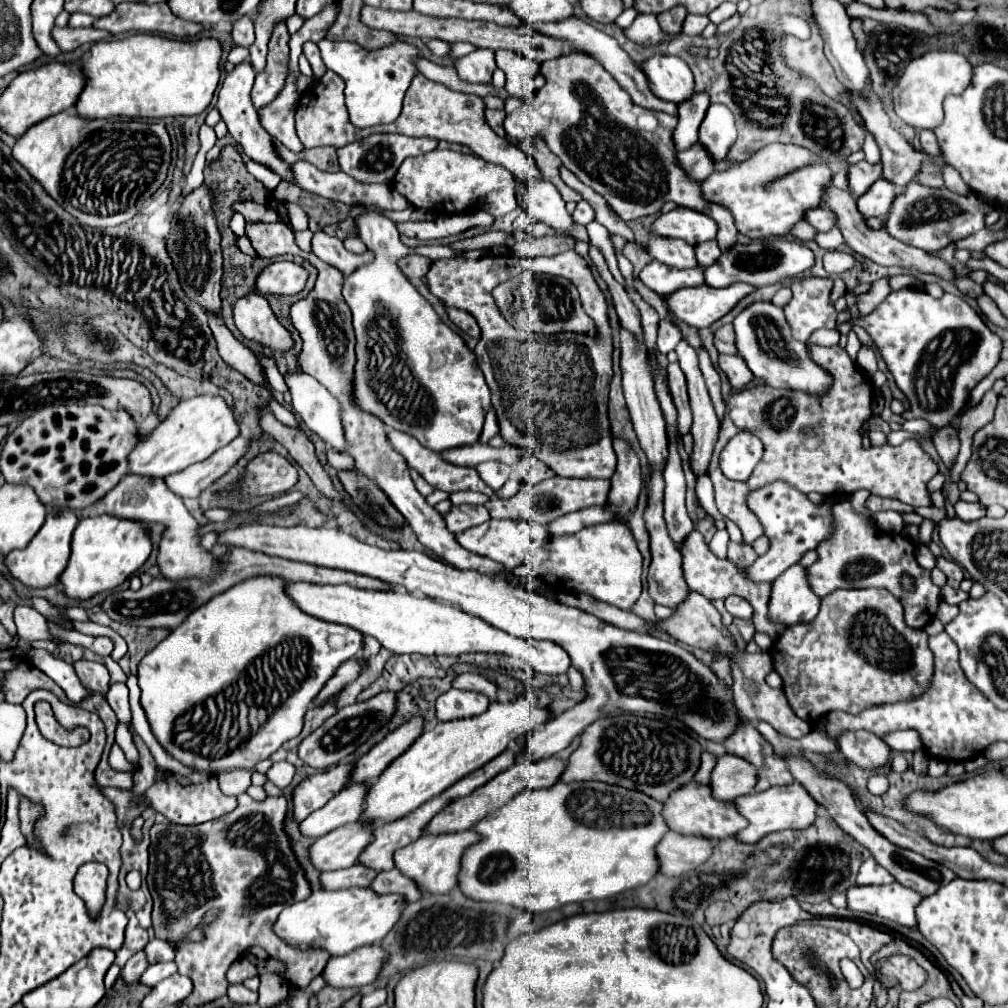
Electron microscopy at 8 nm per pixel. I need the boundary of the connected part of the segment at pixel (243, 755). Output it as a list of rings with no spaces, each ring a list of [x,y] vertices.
[[[250,578],[196,608],[156,650],[142,658],[138,666],[142,706],[158,742],[182,764],[212,772],[251,769],[252,784],[263,786],[267,777],[254,771],[254,764],[266,760],[286,740],[302,732],[310,702],[334,676],[338,666],[356,656],[362,646],[360,632],[302,612],[288,598],[284,578]]]

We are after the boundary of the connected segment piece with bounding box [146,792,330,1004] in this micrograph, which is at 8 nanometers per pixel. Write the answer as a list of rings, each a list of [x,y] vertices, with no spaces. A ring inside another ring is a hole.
[[[244,792],[238,796],[238,808],[224,818],[196,826],[154,824],[150,828],[150,872],[146,882],[150,892],[162,892],[162,902],[156,904],[152,916],[156,936],[180,942],[210,908],[222,910],[204,942],[184,944],[176,954],[178,972],[188,974],[194,982],[190,1004],[206,1004],[224,996],[228,988],[226,970],[250,946],[262,946],[270,958],[286,962],[284,978],[296,988],[306,988],[324,970],[330,958],[326,950],[296,950],[272,930],[278,914],[288,904],[300,902],[312,892],[284,832],[286,812],[286,798],[254,802]],[[264,852],[274,852],[274,860],[268,860]]]

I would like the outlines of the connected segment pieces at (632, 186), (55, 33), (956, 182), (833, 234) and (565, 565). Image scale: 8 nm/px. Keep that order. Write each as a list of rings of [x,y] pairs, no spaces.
[[[580,52],[542,62],[540,74],[546,78],[546,84],[536,92],[536,98],[530,100],[528,108],[518,108],[516,112],[506,116],[504,130],[508,136],[518,138],[518,140],[536,138],[536,136],[542,138],[548,144],[548,148],[562,160],[562,164],[572,174],[576,174],[580,182],[584,182],[594,192],[598,192],[624,222],[650,216],[650,214],[658,214],[664,202],[676,202],[678,206],[692,208],[696,212],[710,216],[718,224],[716,242],[722,252],[728,252],[736,244],[738,230],[734,226],[732,214],[718,204],[710,204],[702,200],[700,184],[686,180],[686,174],[676,164],[672,132],[678,120],[674,116],[668,116],[664,112],[652,112],[634,104],[630,94],[622,90],[622,86],[612,78],[612,74],[604,70],[604,66],[600,66],[592,56],[586,56]]]
[[[54,26],[52,28],[52,38],[60,46],[62,52],[70,52],[70,50],[76,50],[78,46],[82,46],[82,44],[106,40],[108,32],[96,30],[96,28],[68,28],[68,26],[58,28],[58,26]]]
[[[944,164],[944,186],[952,192],[968,192],[968,186],[964,184],[964,180],[960,178],[960,172],[950,166],[950,164]]]
[[[832,228],[832,230],[824,232],[824,234],[820,234],[820,232],[818,232],[818,234],[816,234],[816,238],[814,238],[814,242],[816,242],[820,248],[824,248],[824,250],[838,250],[838,248],[842,246],[844,238],[842,238],[840,230]]]
[[[624,522],[598,524],[582,528],[576,534],[550,538],[550,552],[554,562],[554,576],[560,586],[590,594],[606,604],[630,610],[640,598],[640,576],[642,576],[642,554],[636,540]]]

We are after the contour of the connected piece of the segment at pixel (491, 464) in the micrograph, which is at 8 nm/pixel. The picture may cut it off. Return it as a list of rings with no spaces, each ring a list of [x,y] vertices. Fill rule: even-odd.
[[[488,460],[488,462],[482,462],[480,466],[476,466],[476,472],[492,490],[498,490],[508,480],[510,466],[502,464],[502,462],[496,462],[496,460]]]

